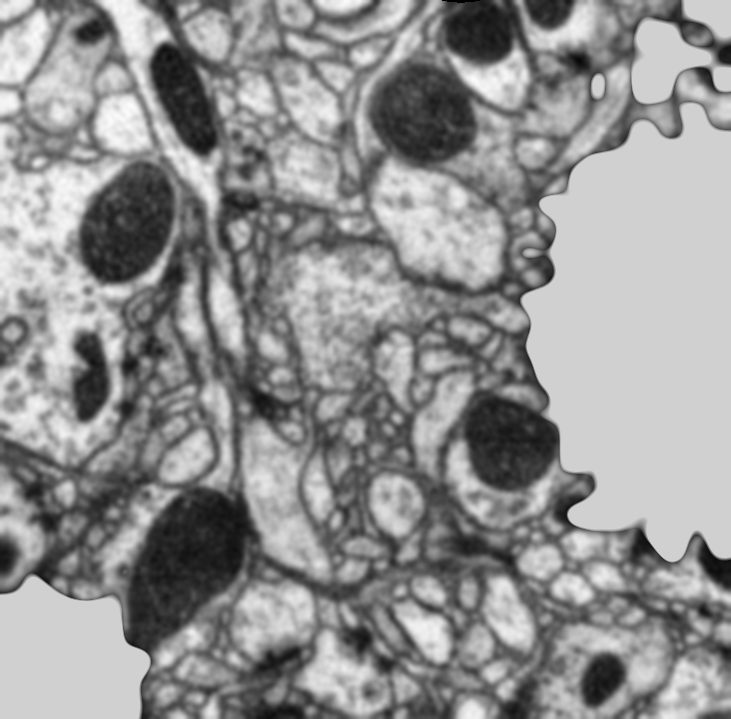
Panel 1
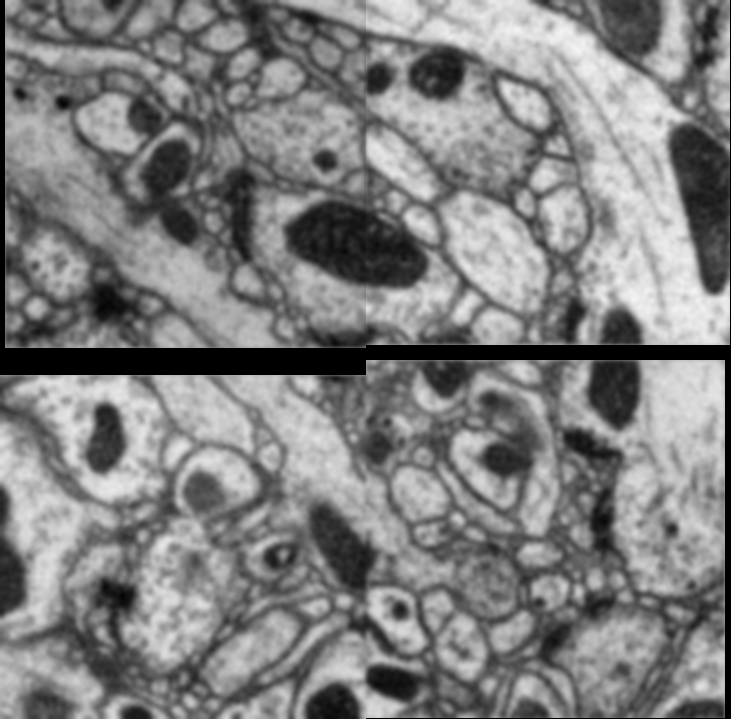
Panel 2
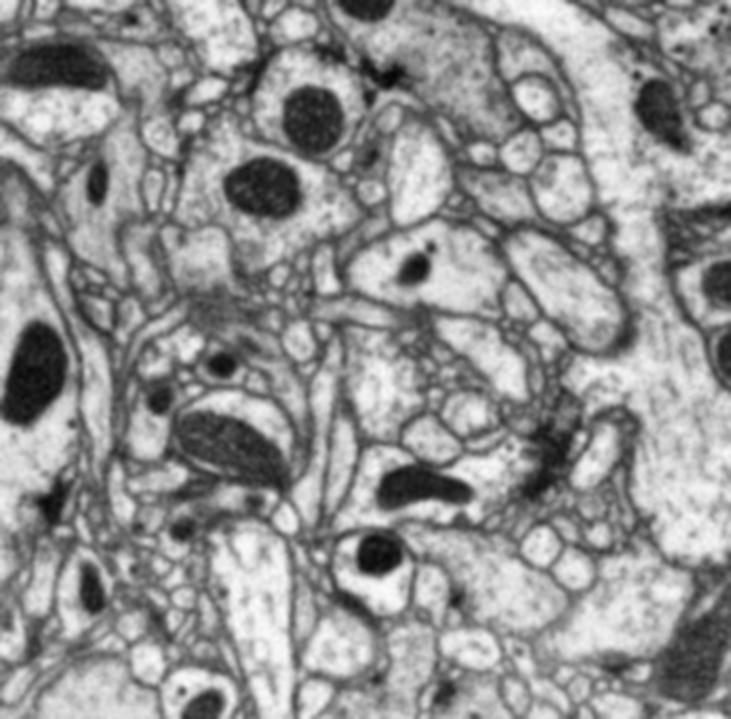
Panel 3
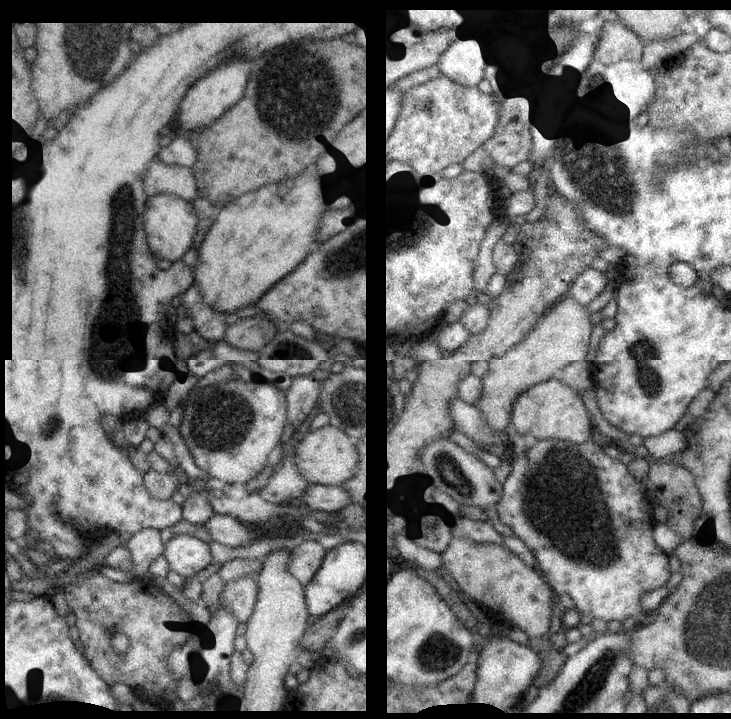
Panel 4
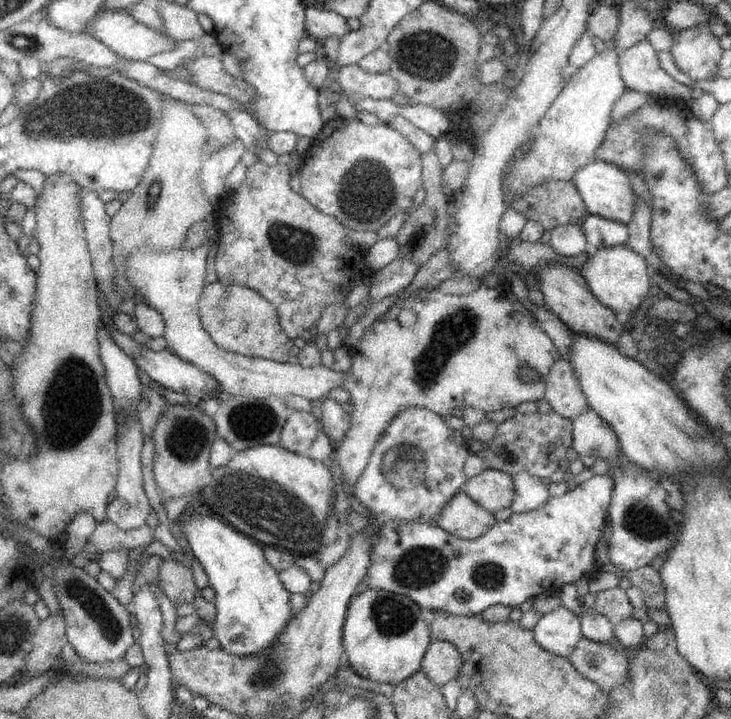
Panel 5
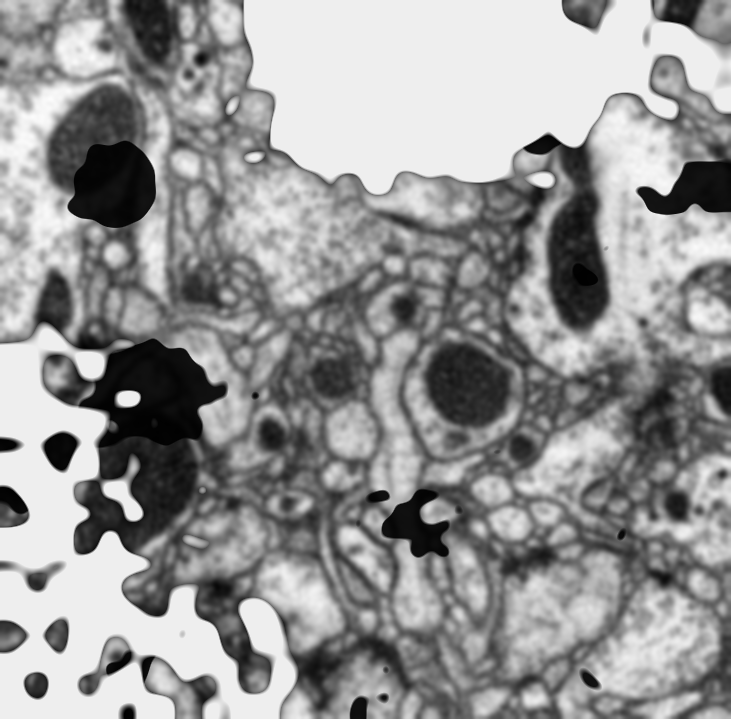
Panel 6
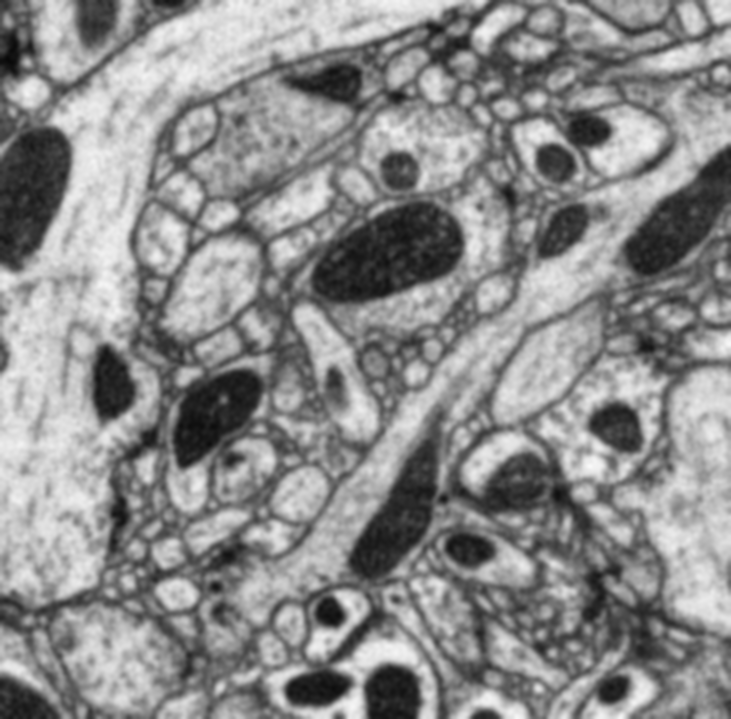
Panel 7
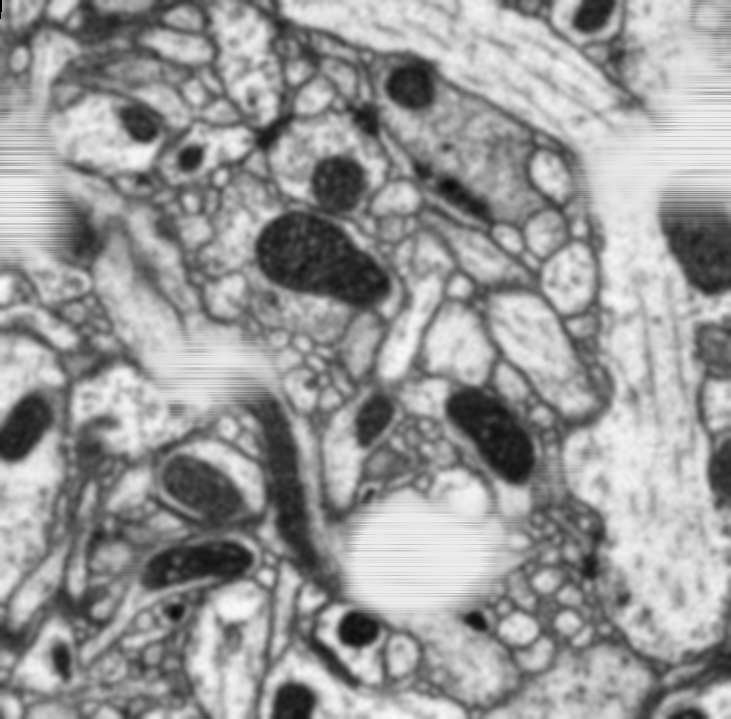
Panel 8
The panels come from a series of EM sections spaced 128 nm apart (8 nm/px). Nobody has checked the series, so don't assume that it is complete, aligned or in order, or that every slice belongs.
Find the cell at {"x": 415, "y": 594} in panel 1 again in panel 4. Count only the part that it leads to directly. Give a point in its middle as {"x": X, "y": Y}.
{"x": 304, "y": 561}

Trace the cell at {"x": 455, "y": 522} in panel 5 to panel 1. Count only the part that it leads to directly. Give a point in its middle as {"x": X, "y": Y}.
{"x": 394, "y": 501}

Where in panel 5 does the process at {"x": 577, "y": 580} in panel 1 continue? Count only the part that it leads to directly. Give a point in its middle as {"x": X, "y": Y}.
{"x": 558, "y": 632}

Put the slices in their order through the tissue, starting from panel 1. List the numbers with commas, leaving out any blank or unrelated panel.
1, 6, 4, 2, 7, 8, 3, 5

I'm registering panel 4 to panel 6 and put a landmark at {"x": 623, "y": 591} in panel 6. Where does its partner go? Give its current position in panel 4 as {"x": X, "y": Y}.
{"x": 71, "y": 623}

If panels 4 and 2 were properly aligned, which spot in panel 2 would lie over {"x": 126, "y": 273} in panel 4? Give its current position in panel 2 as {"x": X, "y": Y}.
{"x": 607, "y": 257}

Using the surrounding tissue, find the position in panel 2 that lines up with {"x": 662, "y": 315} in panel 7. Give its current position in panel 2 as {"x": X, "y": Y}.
{"x": 73, "y": 303}

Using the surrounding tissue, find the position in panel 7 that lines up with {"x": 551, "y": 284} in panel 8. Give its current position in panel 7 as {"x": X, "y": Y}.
{"x": 176, "y": 249}

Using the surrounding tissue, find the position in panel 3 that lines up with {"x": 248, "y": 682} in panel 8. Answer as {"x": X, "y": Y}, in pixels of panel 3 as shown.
{"x": 283, "y": 626}

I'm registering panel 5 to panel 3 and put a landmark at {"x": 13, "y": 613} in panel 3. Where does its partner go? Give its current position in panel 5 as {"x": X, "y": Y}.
{"x": 26, "y": 653}

